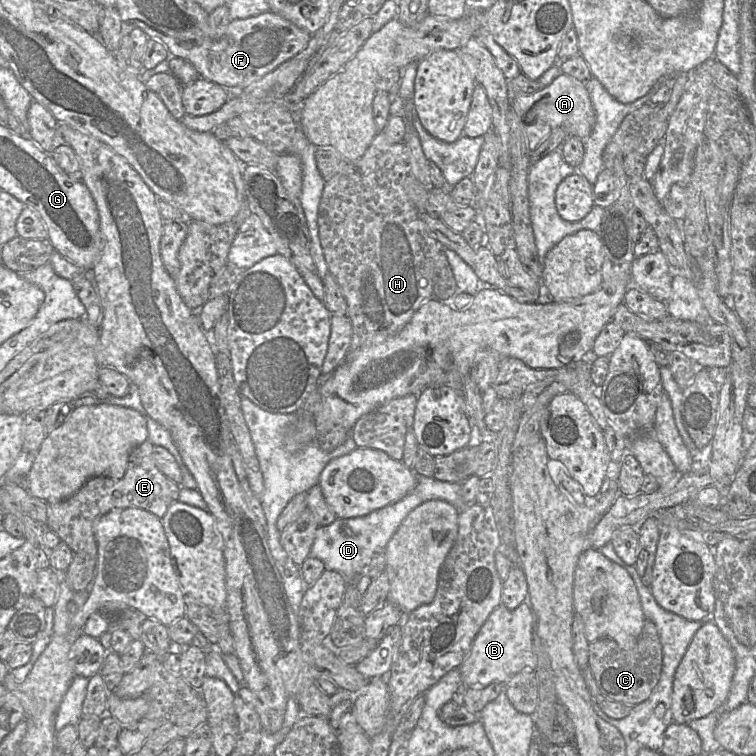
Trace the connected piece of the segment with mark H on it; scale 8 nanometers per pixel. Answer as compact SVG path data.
M378 132L364 155L355 162L349 162L334 177L326 182L318 209L319 237L329 272L338 282L347 303L347 316L352 324L350 352L374 342L382 342L398 334L408 325L414 314L424 303L433 299L434 273L437 255L443 250L427 225L420 219L419 212L408 196L408 186L414 184L415 176L410 162L410 150L404 142L389 142L384 132Z

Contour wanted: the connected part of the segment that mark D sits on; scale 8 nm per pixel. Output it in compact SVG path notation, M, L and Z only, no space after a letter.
M413 471L417 484L415 488L407 494L401 500L375 510L368 515L363 517L354 517L347 519L336 519L332 524L327 526L319 526L316 531L316 536L314 543L311 547L309 557L317 558L321 560L326 570L333 570L340 573L347 583L355 583L357 588L357 583L359 581L359 577L364 575L364 571L367 566L371 563L372 559L380 553L385 553L386 546L392 536L395 534L399 526L402 524L404 519L408 516L408 514L413 511L416 507L421 505L422 503L430 500L441 500L446 501L452 504L458 511L459 515L461 512L467 509L467 504L464 502L461 495L461 483L450 483L445 481L439 481L434 477L425 477Z

